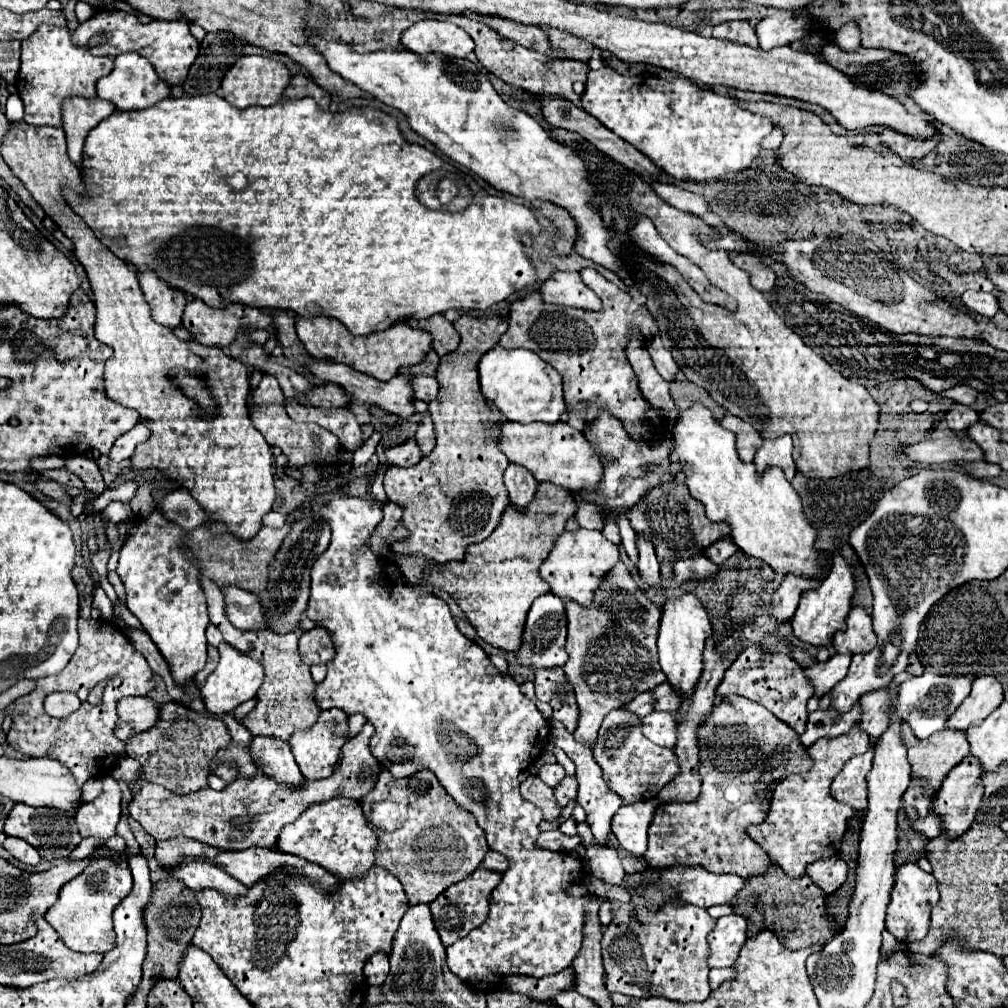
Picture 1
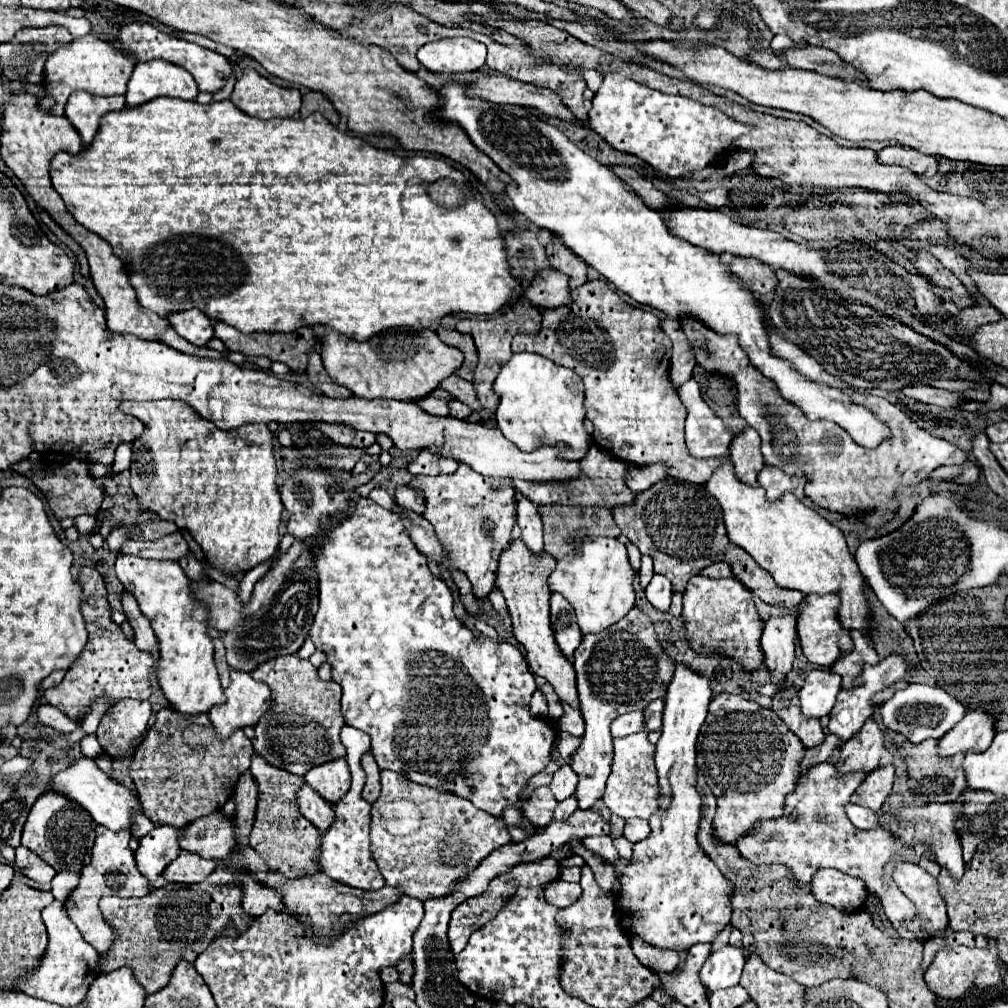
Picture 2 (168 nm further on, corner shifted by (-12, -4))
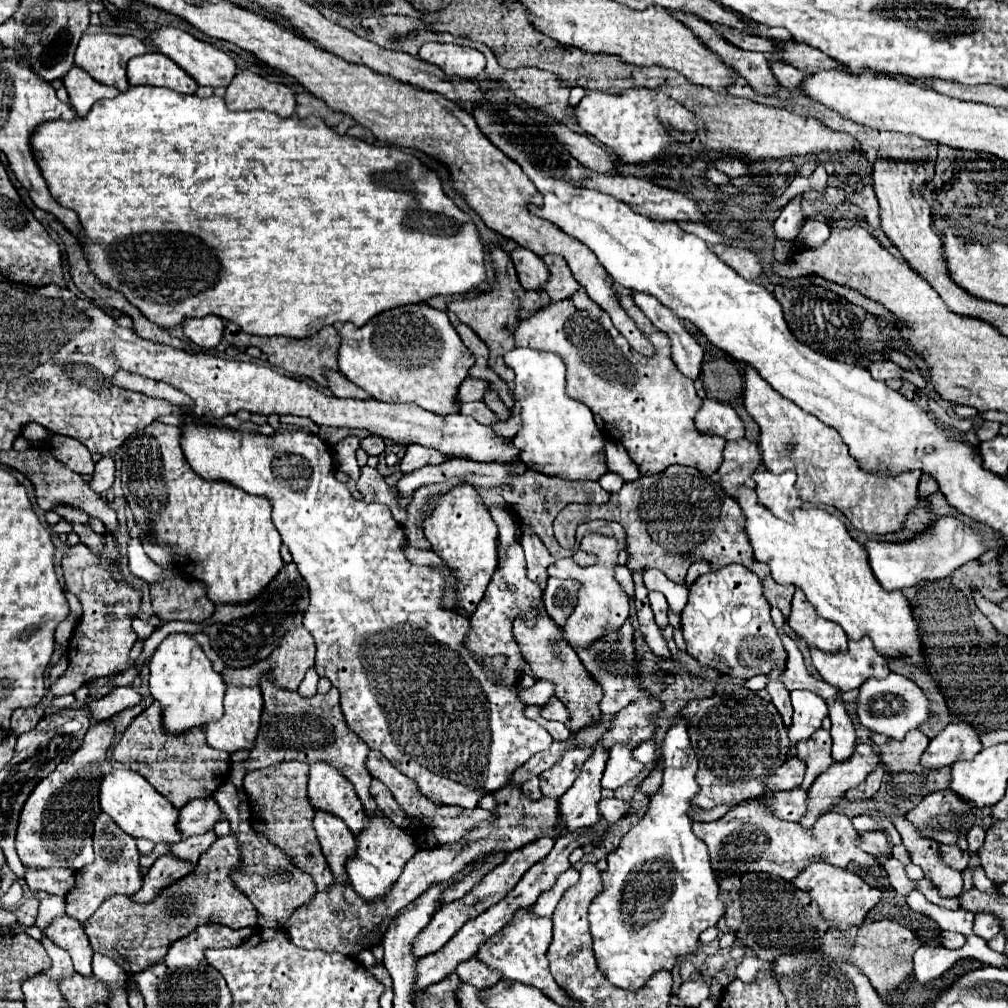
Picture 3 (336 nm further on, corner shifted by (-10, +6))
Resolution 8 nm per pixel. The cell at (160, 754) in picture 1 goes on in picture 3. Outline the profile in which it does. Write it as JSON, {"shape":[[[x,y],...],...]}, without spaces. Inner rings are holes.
{"shape":[[[153,702],[129,724],[119,744],[113,746],[113,760],[141,774],[177,810],[181,810],[189,800],[213,796],[217,788],[229,780],[231,772],[231,756],[225,750],[211,748],[205,742],[205,732],[201,726],[181,734],[169,734],[163,728],[163,712],[159,702]]]}

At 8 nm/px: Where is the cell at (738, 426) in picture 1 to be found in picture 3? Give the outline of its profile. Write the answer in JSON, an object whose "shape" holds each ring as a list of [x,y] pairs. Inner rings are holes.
{"shape":[[[741,438],[741,442],[727,442],[725,460],[719,468],[721,476],[721,486],[727,490],[729,496],[737,496],[737,486],[755,486],[753,482],[753,472],[761,464],[761,454],[757,448],[757,442]]]}

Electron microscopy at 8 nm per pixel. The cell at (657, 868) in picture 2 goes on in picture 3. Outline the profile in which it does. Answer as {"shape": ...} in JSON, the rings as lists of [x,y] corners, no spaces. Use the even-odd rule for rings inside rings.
{"shape":[[[675,716],[673,724],[669,724],[665,730],[659,758],[663,760],[661,788],[651,796],[645,816],[635,826],[631,826],[619,848],[607,856],[609,868],[603,872],[603,892],[589,908],[589,926],[597,966],[603,970],[611,984],[625,990],[639,990],[639,986],[643,986],[643,982],[649,980],[649,976],[657,970],[671,972],[675,958],[681,954],[691,954],[699,944],[699,934],[711,926],[717,926],[719,918],[725,914],[725,904],[719,898],[721,890],[711,868],[707,846],[691,830],[691,798],[695,798],[701,788],[695,780],[697,756],[687,736],[685,718]]]}

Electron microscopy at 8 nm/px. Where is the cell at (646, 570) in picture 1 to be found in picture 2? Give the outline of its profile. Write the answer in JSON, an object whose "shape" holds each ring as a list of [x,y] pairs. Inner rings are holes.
{"shape":[[[655,574],[653,580],[649,582],[649,586],[645,588],[645,596],[651,602],[651,606],[655,606],[661,612],[667,612],[671,606],[671,584],[665,576]]]}

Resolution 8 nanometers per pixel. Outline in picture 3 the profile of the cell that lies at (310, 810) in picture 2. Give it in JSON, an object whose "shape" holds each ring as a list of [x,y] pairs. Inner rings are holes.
{"shape":[[[315,810],[313,826],[321,842],[323,854],[331,866],[335,878],[345,878],[345,854],[353,850],[353,832],[339,816],[325,810]]]}

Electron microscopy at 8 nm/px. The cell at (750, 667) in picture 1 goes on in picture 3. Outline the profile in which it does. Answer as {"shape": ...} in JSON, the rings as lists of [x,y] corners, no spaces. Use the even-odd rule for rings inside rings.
{"shape":[[[825,728],[815,730],[813,738],[801,740],[797,744],[797,754],[799,754],[799,758],[803,758],[807,762],[807,772],[805,772],[805,780],[801,782],[801,788],[809,790],[809,786],[815,782],[817,774],[821,774],[821,770],[825,770],[825,766],[829,766],[829,762],[833,762],[831,734]]]}

